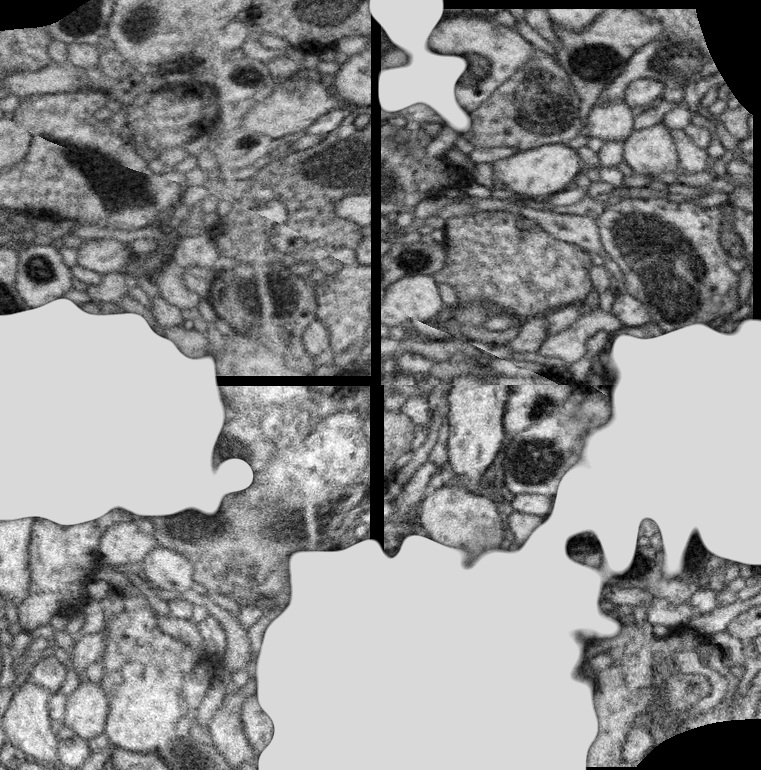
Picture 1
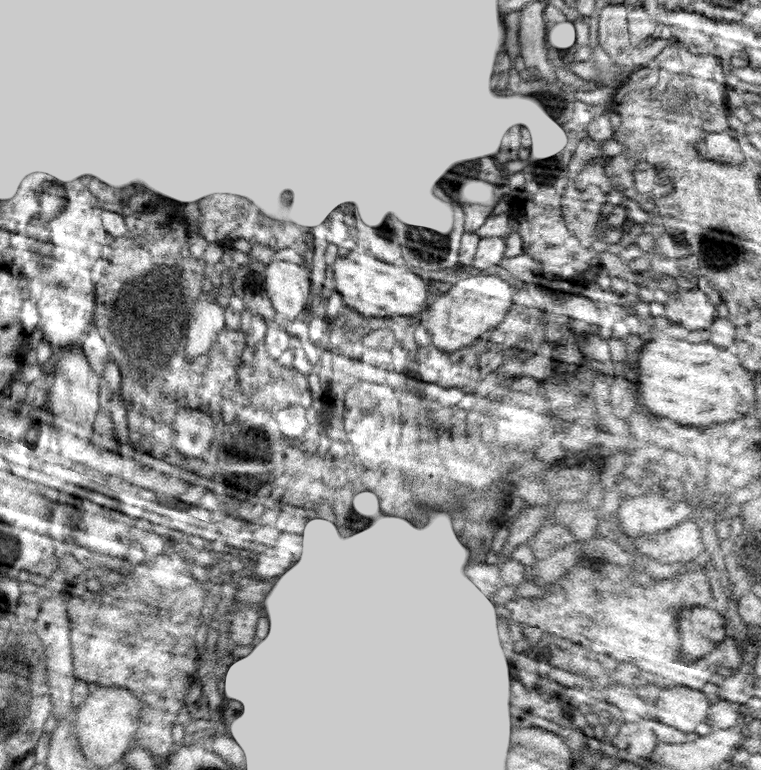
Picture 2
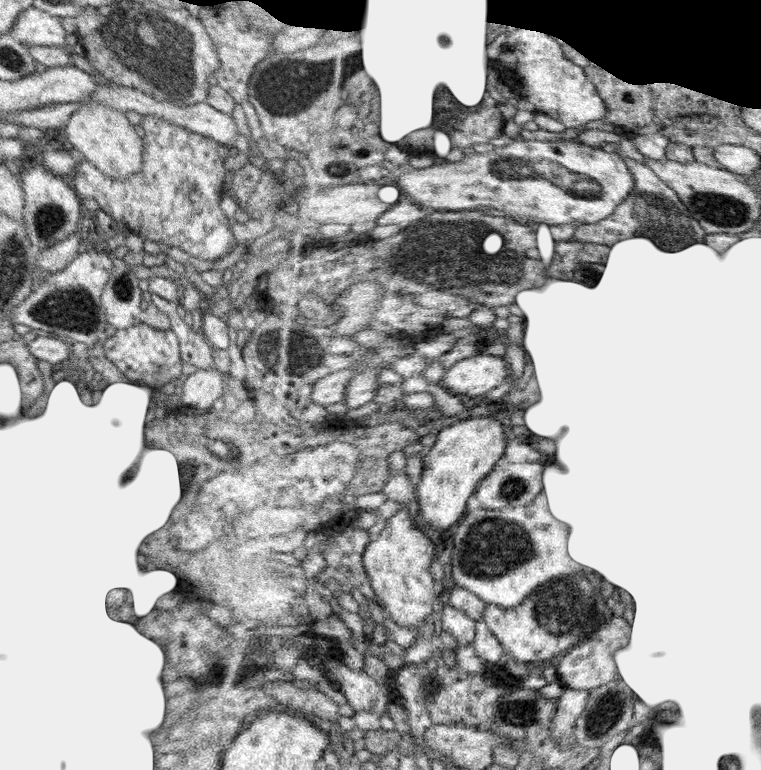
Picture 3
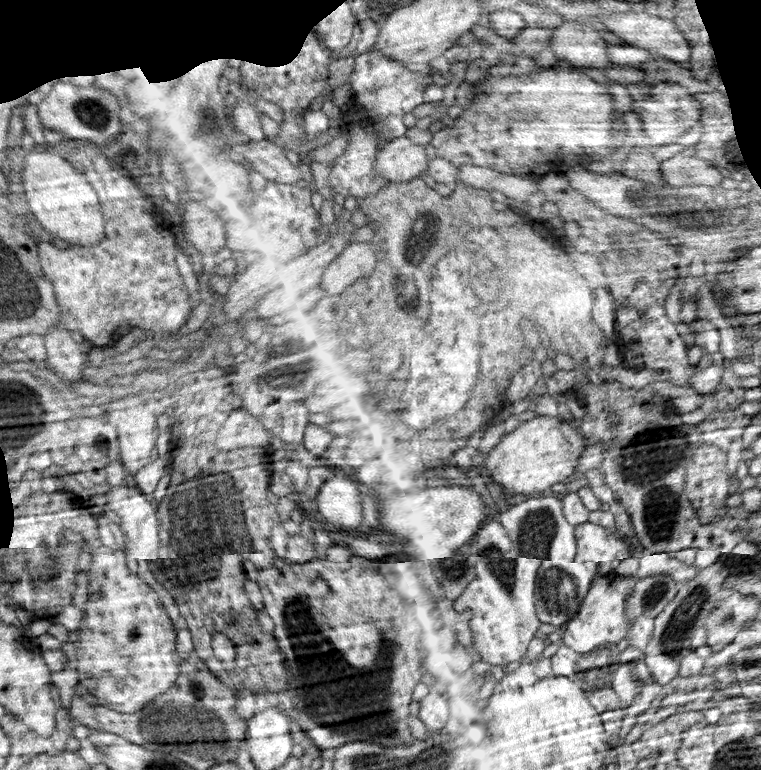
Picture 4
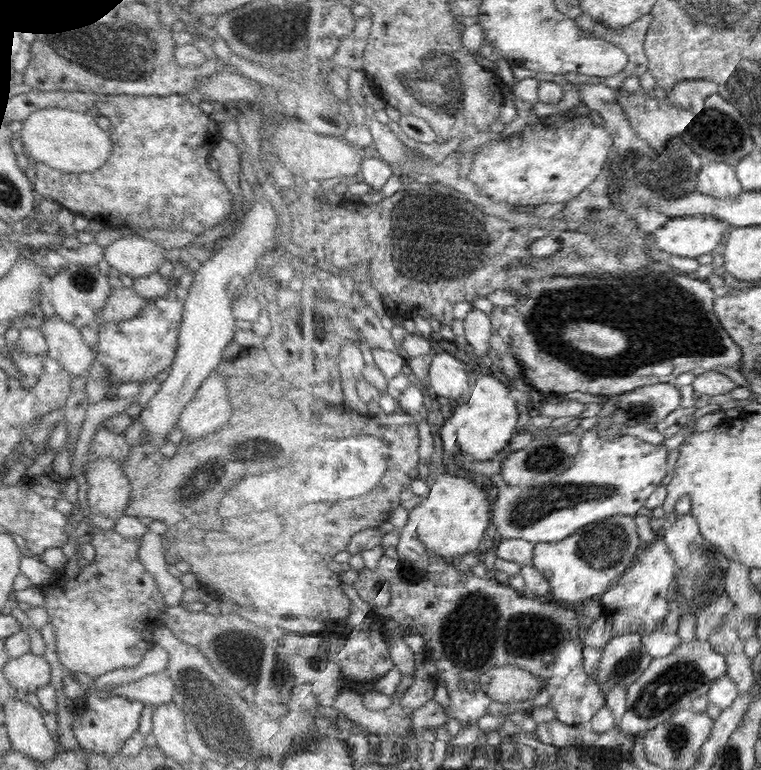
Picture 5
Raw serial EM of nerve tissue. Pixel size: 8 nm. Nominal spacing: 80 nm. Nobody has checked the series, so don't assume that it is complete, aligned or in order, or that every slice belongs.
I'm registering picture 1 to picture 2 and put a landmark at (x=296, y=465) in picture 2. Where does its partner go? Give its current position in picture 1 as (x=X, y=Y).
(x=277, y=352)

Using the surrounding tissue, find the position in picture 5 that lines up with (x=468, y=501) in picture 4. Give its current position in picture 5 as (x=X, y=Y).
(x=471, y=459)

